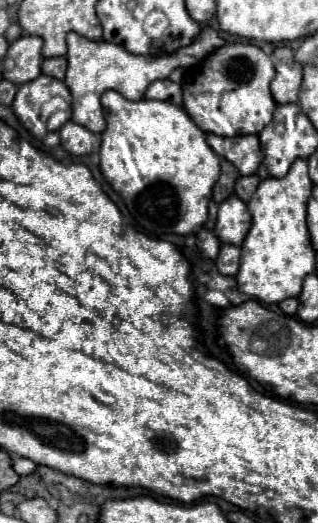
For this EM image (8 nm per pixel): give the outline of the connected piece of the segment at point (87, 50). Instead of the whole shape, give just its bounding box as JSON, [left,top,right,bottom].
[65,26,227,132]

